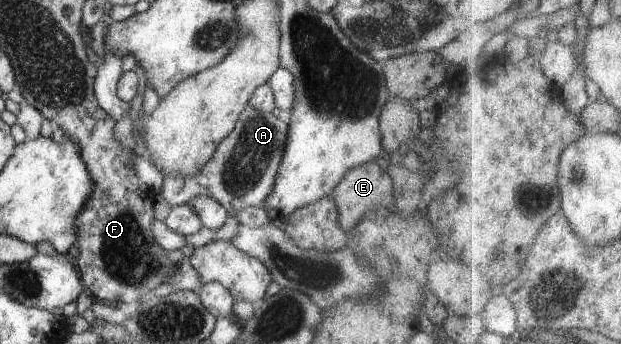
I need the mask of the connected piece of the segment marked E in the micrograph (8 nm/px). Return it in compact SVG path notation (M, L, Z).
M376 159L357 165L345 171L340 183L336 184L331 195L337 207L339 224L350 234L351 229L367 214L368 210L378 206L395 207L393 196L393 181L386 171L382 170Z

